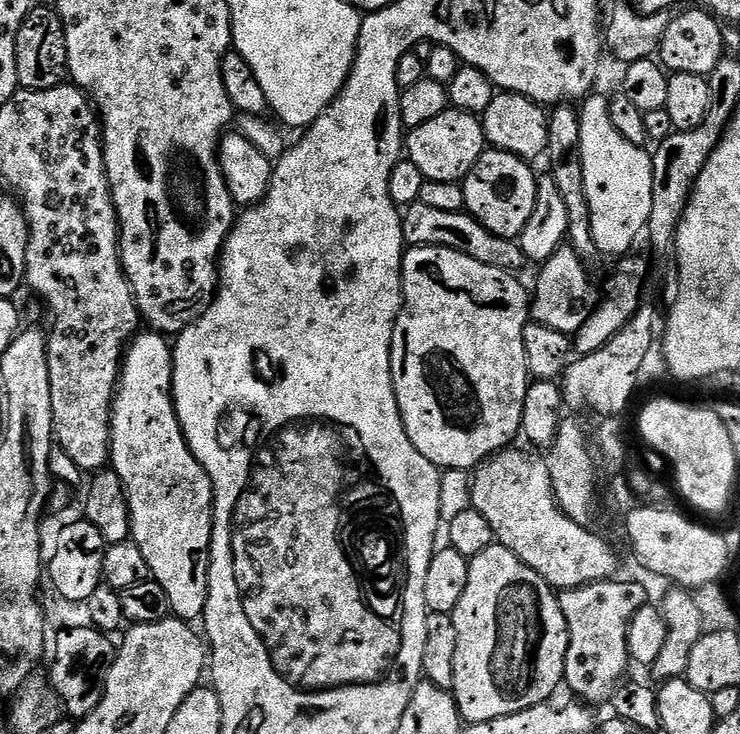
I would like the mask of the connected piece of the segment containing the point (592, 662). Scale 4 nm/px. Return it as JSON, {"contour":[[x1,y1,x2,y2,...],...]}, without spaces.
{"contour":[[599,580,593,584,584,584,580,588,570,588,559,593,560,605,568,623,568,649,566,650,566,666,564,667,564,684,573,692,573,697,587,702,589,705,604,704,613,699,628,672,630,657,628,654,628,623,632,616,649,603,648,588,636,580]]}

